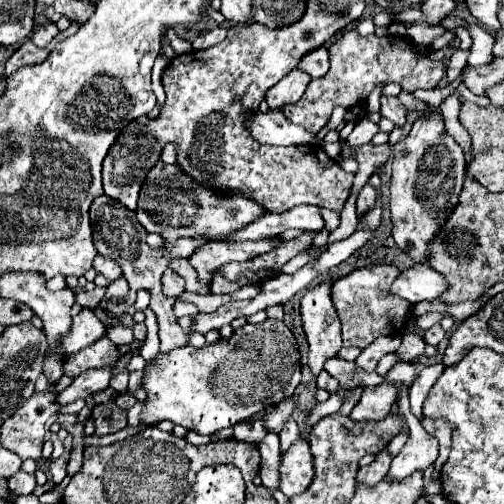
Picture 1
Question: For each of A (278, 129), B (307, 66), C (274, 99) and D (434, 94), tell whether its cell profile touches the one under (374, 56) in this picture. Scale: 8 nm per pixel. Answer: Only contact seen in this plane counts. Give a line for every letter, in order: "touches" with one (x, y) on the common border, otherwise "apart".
A: touches (295, 123)
B: touches (327, 69)
C: touches (299, 99)
D: touches (424, 89)

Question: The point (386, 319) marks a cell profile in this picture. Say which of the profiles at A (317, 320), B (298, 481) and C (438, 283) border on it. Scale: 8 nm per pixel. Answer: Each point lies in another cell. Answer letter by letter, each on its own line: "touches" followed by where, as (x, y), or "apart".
A: touches (336, 313)
B: apart
C: touches (398, 294)

